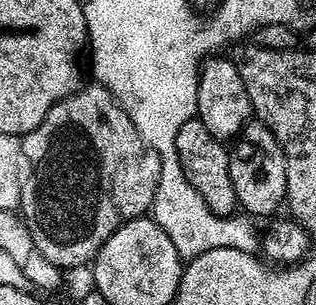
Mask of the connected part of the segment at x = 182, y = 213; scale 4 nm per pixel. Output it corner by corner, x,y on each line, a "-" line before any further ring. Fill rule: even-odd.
161,151
160,181
156,185
156,197
152,208
155,223
172,237
172,245
176,245
178,256
183,261
200,257
200,253
208,253
208,249
240,249
251,253
260,247
260,231
254,228
255,220
250,217
227,217
212,213
208,205
204,205
204,197
188,185
188,177
184,177
184,169
180,169
180,157
174,163
166,163
166,151

